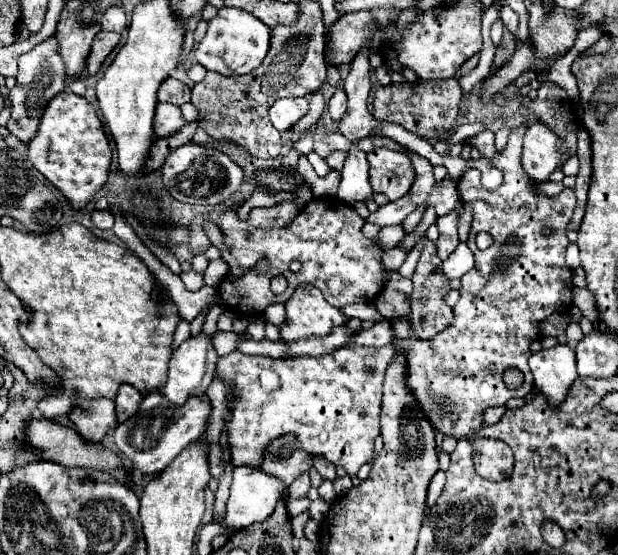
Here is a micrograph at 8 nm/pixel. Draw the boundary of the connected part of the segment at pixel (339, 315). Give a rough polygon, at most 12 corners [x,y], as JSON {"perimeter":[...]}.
{"perimeter":[[297,286],[279,328],[287,342],[323,338],[345,314],[321,290]]}

